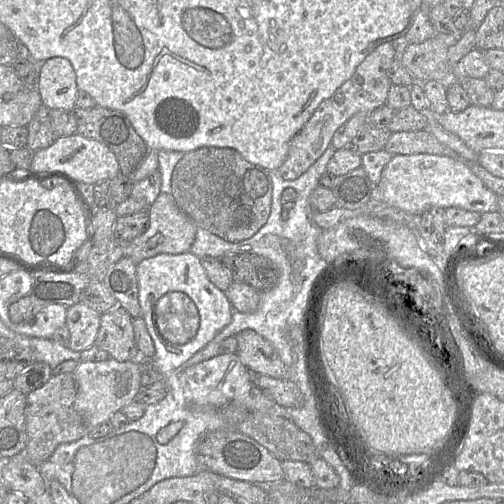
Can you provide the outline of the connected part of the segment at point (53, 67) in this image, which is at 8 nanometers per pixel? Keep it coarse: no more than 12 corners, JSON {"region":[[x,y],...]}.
{"region":[[71,62],[41,65],[38,92],[49,109],[73,110],[78,87]]}

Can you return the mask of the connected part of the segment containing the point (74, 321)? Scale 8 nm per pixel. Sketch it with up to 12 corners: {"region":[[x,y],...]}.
{"region":[[80,302],[67,308],[69,349],[94,345],[100,315]]}

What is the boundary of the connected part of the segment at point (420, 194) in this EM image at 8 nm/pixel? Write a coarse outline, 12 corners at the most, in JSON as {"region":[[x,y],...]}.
{"region":[[396,154],[373,198],[410,214],[498,211],[464,159]]}

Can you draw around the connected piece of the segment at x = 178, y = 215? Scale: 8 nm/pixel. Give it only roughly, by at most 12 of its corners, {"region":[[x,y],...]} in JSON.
{"region":[[160,193],[149,226],[129,242],[136,264],[158,254],[190,251],[197,225]]}

